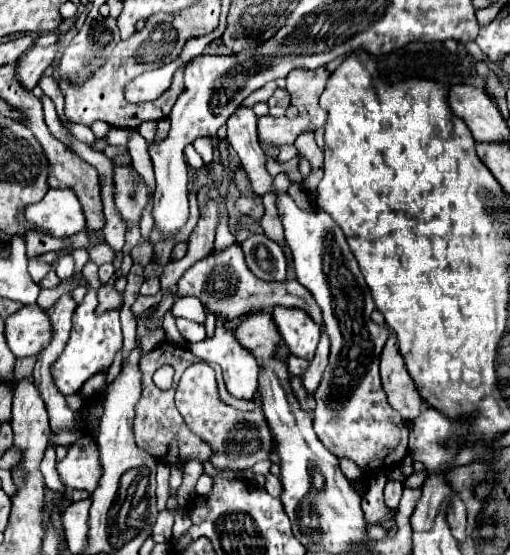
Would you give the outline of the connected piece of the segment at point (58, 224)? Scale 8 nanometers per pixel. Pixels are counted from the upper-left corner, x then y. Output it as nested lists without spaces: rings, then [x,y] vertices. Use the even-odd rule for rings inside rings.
[[[50,188],[38,204],[28,206],[26,218],[52,236],[74,236],[86,226],[78,196],[70,188]]]

